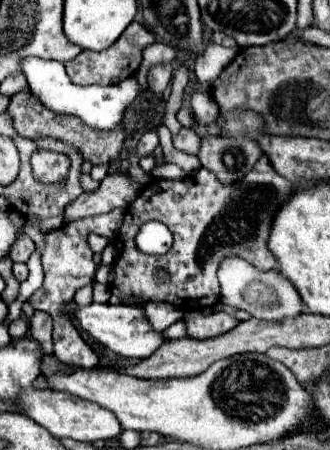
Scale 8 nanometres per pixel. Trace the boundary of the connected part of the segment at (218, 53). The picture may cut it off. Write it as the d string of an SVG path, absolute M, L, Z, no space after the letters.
M210 43L208 49L204 51L204 55L196 59L194 71L196 71L198 81L204 85L212 83L222 73L222 69L232 61L234 55L236 55L236 49L226 49L222 45Z

